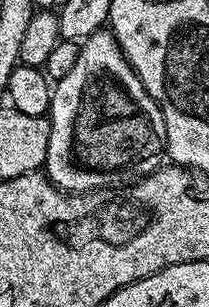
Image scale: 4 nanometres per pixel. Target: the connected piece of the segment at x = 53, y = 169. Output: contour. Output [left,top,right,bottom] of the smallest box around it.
[43,28,167,194]

